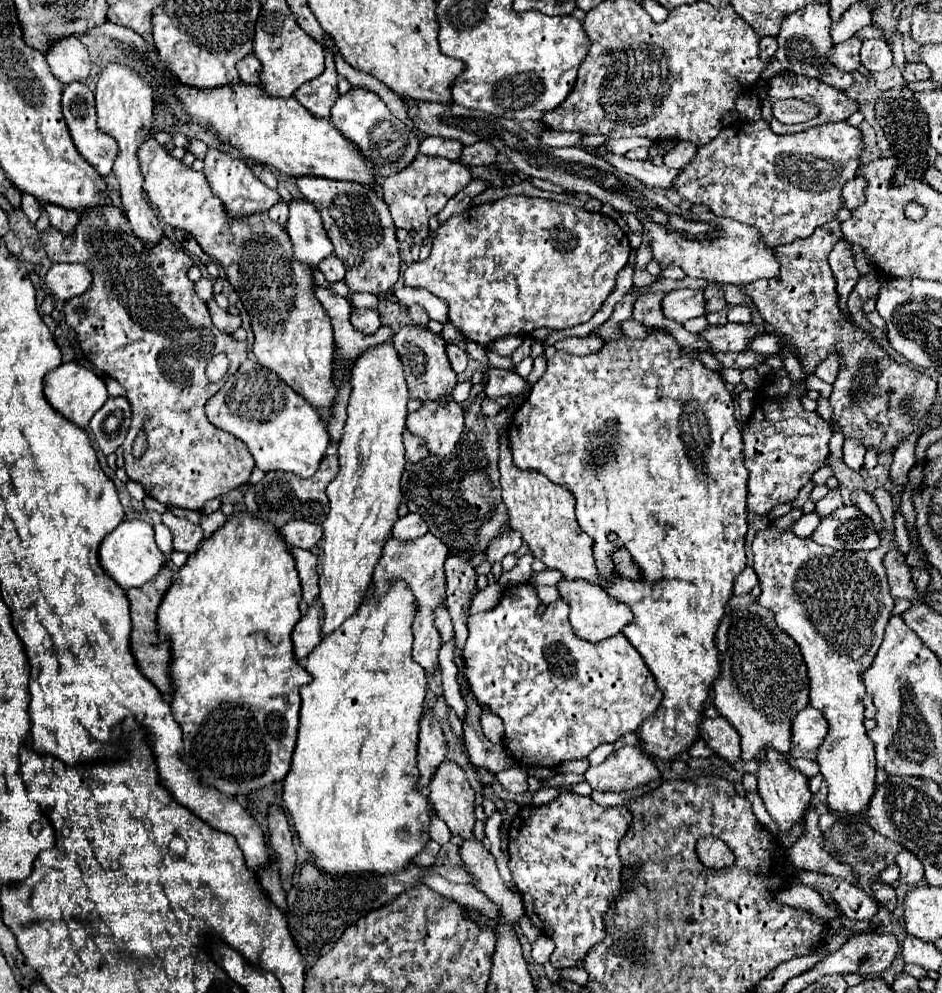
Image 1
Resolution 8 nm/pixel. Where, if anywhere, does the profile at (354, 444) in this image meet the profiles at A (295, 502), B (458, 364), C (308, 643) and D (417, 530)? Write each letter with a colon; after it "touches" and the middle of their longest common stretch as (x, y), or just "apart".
A: touches (326, 488)
B: apart
C: touches (323, 616)
D: touches (392, 526)

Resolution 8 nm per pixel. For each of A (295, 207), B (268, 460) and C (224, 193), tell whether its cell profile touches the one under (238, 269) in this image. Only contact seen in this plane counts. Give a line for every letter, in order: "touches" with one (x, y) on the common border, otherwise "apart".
A: touches (293, 251)
B: touches (292, 389)
C: touches (223, 203)

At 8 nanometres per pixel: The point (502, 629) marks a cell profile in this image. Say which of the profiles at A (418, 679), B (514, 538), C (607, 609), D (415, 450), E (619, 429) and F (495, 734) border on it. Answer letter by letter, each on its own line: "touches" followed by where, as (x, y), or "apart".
A: apart
B: apart
C: touches (574, 630)
D: apart
E: touches (650, 673)
F: touches (502, 723)

